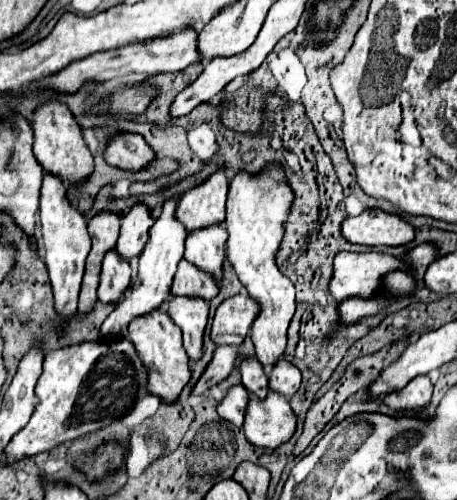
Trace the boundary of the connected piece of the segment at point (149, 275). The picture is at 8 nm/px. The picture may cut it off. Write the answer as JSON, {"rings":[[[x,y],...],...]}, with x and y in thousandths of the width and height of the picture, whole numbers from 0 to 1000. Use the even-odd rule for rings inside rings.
{"rings":[[[372,398],[363,402],[354,430],[341,438],[341,446],[328,458],[328,474],[324,486],[306,510],[306,526],[302,526],[302,550],[289,566],[289,586],[280,602],[267,602],[241,630],[236,638],[223,646],[219,658],[219,674],[267,674],[276,666],[276,650],[284,650],[289,638],[298,634],[315,634],[341,618],[354,614],[359,602],[368,602],[372,590],[372,570],[376,570],[376,554],[385,546],[385,534],[403,510],[403,482],[407,482],[407,462],[403,450],[381,434],[381,418],[385,418],[389,398]]]}

